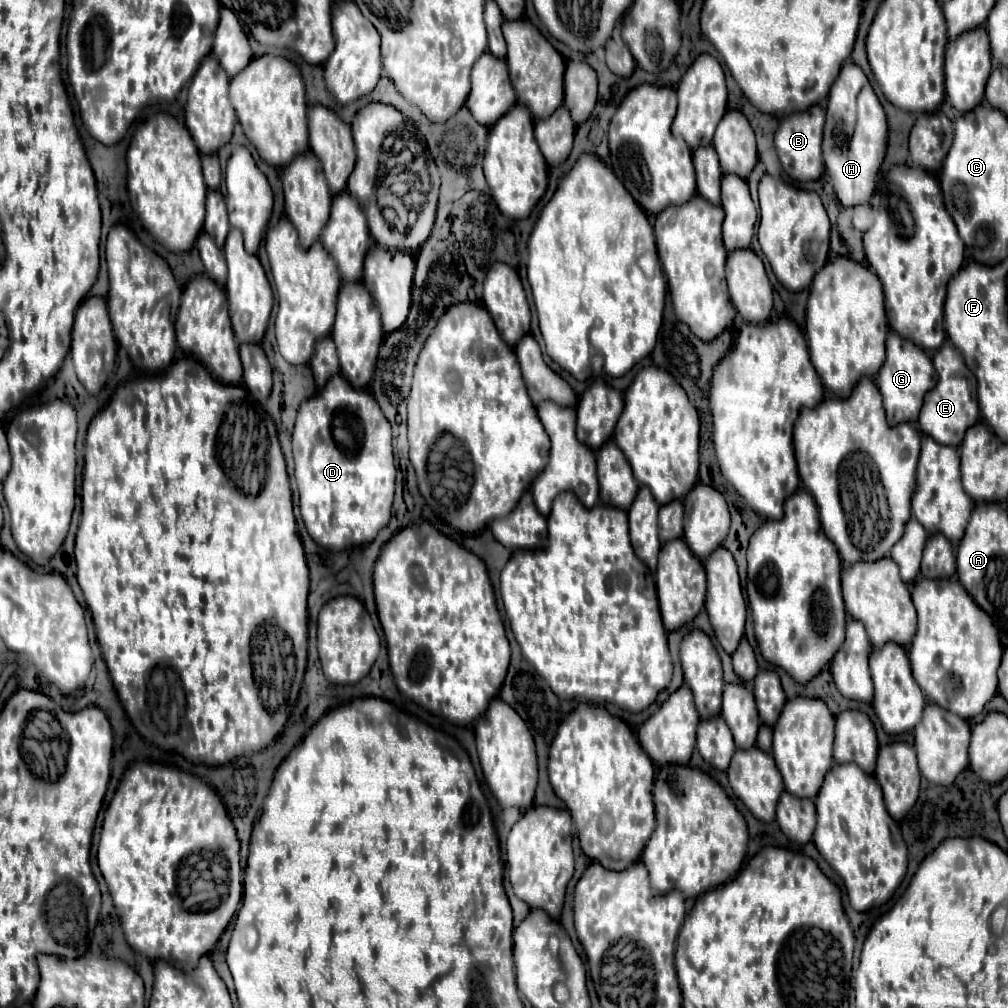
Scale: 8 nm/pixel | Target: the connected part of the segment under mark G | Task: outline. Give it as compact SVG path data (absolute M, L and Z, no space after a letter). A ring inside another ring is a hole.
M893 330L887 336L885 352L887 352L887 356L885 356L885 362L883 362L881 370L875 376L875 384L879 386L879 390L883 394L883 406L887 410L889 424L915 422L917 416L919 416L925 392L929 392L933 388L933 384L937 382L931 358L923 348L919 348L911 340L901 338Z

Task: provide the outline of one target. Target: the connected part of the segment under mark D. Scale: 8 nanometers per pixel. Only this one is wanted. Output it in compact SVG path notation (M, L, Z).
M333 374L315 396L301 404L292 432L292 451L295 480L301 496L299 510L311 538L317 544L329 550L369 544L377 532L387 526L395 492L391 424L367 390L355 390L341 374Z

